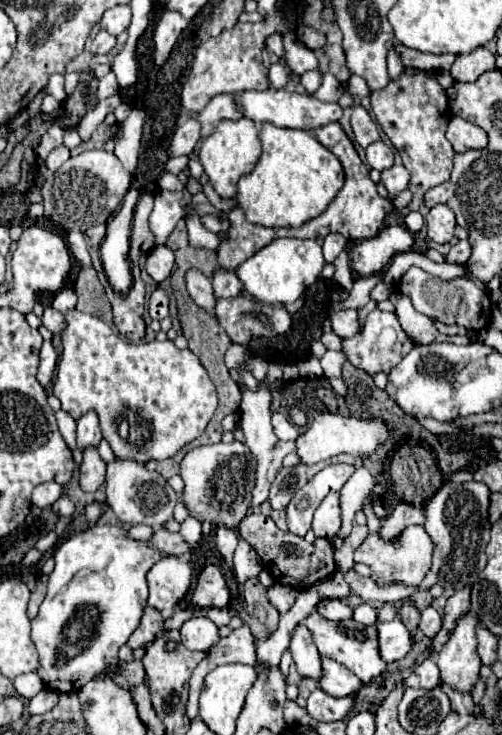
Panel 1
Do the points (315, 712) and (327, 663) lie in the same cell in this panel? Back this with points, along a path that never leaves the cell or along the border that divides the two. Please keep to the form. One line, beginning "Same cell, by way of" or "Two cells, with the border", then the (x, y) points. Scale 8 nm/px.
Two cells, with the border (318, 686), (324, 692), (330, 694), (330, 696), (335, 697), (344, 697), (349, 696), (350, 694), (357, 693)

